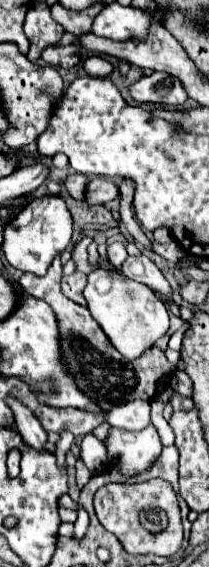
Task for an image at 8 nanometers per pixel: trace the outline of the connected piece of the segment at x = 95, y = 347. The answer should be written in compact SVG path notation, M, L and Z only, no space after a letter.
M57 256L45 276L37 278L33 274L23 274L23 278L19 280L19 286L27 294L31 294L39 300L45 300L55 310L59 330L61 330L61 350L65 354L65 362L69 366L69 372L75 376L77 386L85 394L89 394L89 398L93 398L101 406L101 410L111 410L117 404L125 404L125 402L131 402L137 398L153 400L157 386L165 384L167 376L171 376L175 370L169 364L169 360L165 358L165 352L157 346L151 346L137 360L131 360L131 362L125 360L125 356L121 356L111 346L109 338L99 328L99 324L93 320L89 310L63 296L61 276L63 276L63 268L61 268L59 256Z

